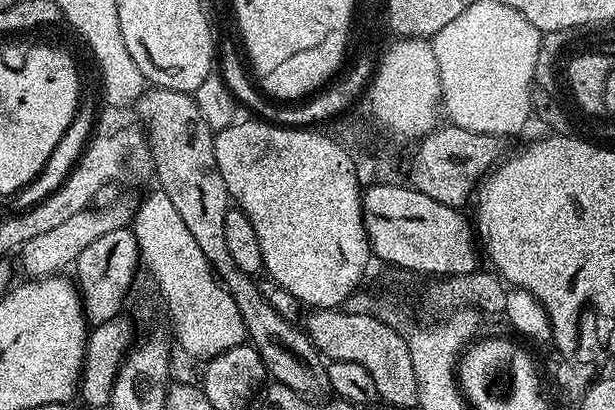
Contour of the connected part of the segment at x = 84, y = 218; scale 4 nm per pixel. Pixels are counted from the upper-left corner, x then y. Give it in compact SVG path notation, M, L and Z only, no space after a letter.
M119 198L114 204L96 209L86 209L75 213L75 217L68 221L61 222L55 229L50 229L47 233L42 233L39 237L31 237L20 247L21 267L29 277L44 277L46 275L56 275L64 272L64 267L72 268L76 264L79 253L87 249L87 245L92 245L98 237L104 237L120 227L129 227L133 221L133 214L137 211L138 200Z

